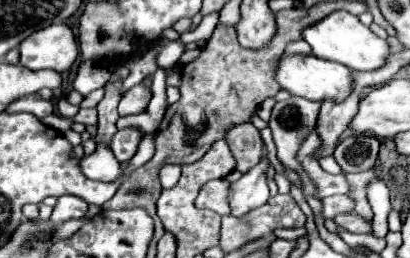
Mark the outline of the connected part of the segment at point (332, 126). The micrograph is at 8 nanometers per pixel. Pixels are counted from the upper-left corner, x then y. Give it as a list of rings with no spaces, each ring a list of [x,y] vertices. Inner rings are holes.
[[[351,92],[341,102],[329,102],[329,100],[323,102],[323,108],[321,108],[321,114],[319,114],[319,120],[317,120],[317,132],[323,138],[321,156],[333,154],[337,138],[345,132],[345,126],[357,114],[359,100],[361,100],[361,96],[357,92]]]

